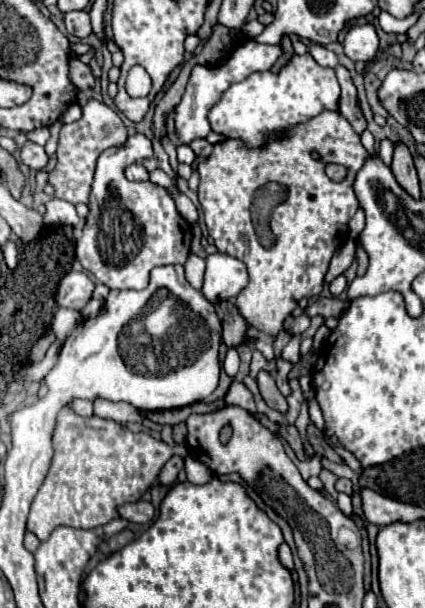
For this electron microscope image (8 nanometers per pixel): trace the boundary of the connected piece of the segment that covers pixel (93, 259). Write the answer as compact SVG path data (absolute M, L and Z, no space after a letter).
M135 133L123 145L105 149L97 161L89 215L75 251L83 269L93 273L109 289L145 289L153 267L183 265L189 255L191 225L179 215L171 195L151 181L131 183L123 175L127 165L143 161L151 153L151 141Z

